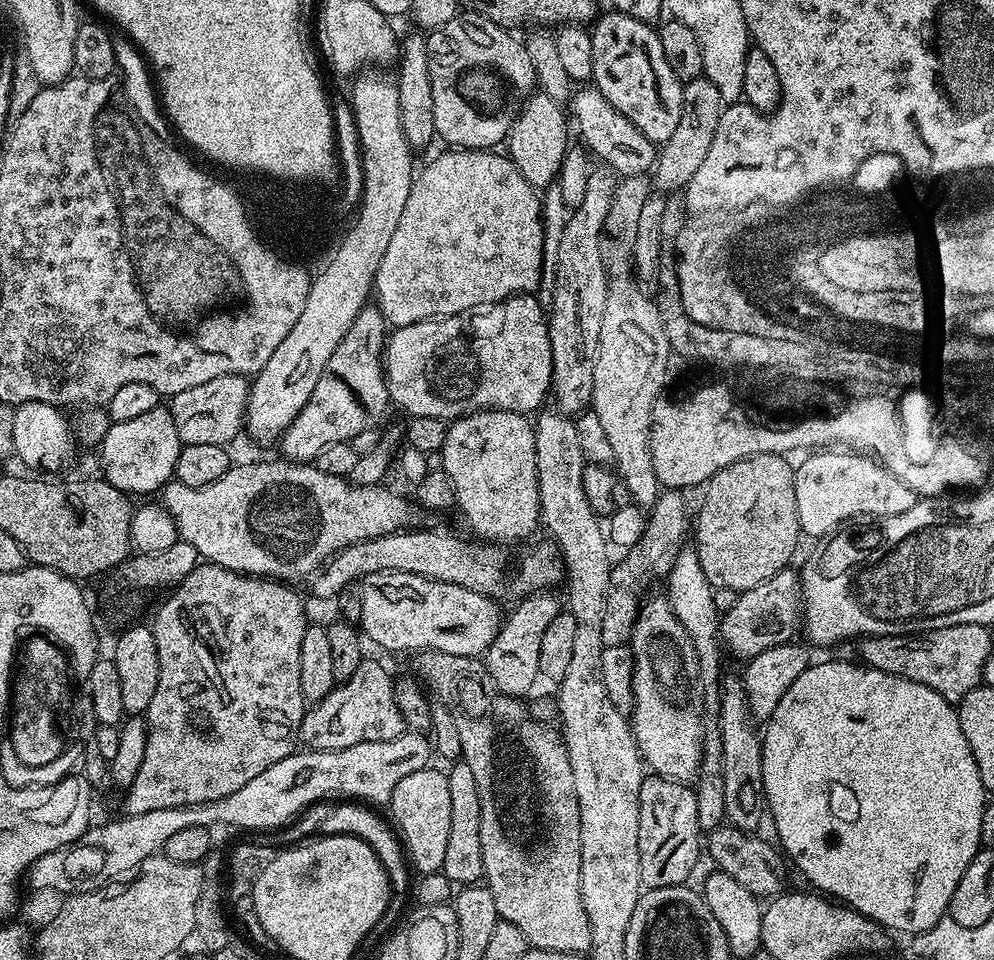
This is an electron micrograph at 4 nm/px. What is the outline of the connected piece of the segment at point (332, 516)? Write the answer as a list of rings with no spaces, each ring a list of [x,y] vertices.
[[[283,458],[264,460],[261,464],[239,464],[237,463],[235,466],[229,468],[226,474],[222,474],[222,478],[218,478],[218,482],[210,482],[210,486],[191,488],[190,486],[182,486],[175,482],[169,482],[162,489],[162,497],[164,496],[162,507],[174,518],[177,537],[190,542],[194,546],[194,550],[207,563],[228,568],[231,572],[242,572],[250,576],[271,578],[281,582],[296,582],[292,580],[304,579],[304,581],[307,581],[309,577],[319,572],[324,561],[329,560],[338,550],[342,550],[354,542],[362,542],[363,540],[378,538],[384,534],[407,529],[413,523],[413,521],[411,522],[412,512],[408,509],[407,502],[396,493],[391,492],[388,486],[351,484],[345,477],[326,474],[322,470],[315,468],[311,463],[289,462]]]

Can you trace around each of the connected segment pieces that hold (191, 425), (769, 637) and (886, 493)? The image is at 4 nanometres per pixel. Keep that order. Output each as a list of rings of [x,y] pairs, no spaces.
[[[226,374],[222,378],[210,378],[210,382],[202,382],[202,386],[193,386],[191,390],[182,390],[182,394],[171,397],[170,411],[181,445],[198,442],[231,445],[231,440],[242,432],[246,424],[249,387],[249,377]]]
[[[791,567],[783,568],[774,578],[739,593],[737,605],[721,615],[720,643],[740,659],[740,662],[753,660],[762,650],[770,646],[787,644],[793,639],[796,630],[802,626],[802,593],[800,578]]]
[[[816,450],[805,456],[808,457],[800,465],[797,463],[794,468],[794,502],[798,502],[798,522],[805,537],[827,537],[843,525],[840,524],[843,520],[852,520],[855,516],[879,518],[903,514],[917,502],[916,493],[900,480],[897,473],[891,472],[887,466],[869,455],[857,454],[852,450]]]

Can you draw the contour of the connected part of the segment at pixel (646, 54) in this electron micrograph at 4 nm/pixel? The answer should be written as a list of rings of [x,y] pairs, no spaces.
[[[615,10],[601,15],[591,25],[594,70],[591,83],[606,100],[645,134],[651,142],[663,144],[680,125],[684,109],[684,84],[670,70],[662,50],[660,33],[647,20],[630,18]]]

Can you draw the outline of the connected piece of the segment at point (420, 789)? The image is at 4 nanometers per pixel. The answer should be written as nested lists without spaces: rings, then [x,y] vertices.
[[[435,766],[414,770],[414,774],[402,778],[402,782],[394,786],[391,808],[391,823],[398,833],[407,863],[420,874],[441,871],[446,858],[446,841],[450,839],[450,782],[447,775]]]

